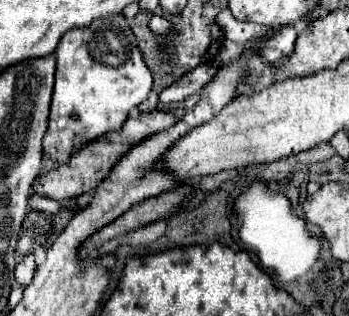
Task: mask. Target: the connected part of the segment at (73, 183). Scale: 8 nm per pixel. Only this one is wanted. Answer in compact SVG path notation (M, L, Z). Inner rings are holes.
M155 110L149 114L139 114L137 118L129 118L123 128L115 134L107 134L103 138L97 138L97 142L87 142L87 146L83 146L83 150L75 150L75 154L59 168L53 168L49 172L43 172L35 186L33 186L33 194L43 196L43 198L53 198L53 200L69 200L69 198L79 198L91 190L95 190L95 186L109 176L111 168L119 162L119 158L135 144L141 142L143 138L147 138L149 134L155 134L159 130L165 130L169 126L175 124L175 116L171 112L163 112L163 110Z

